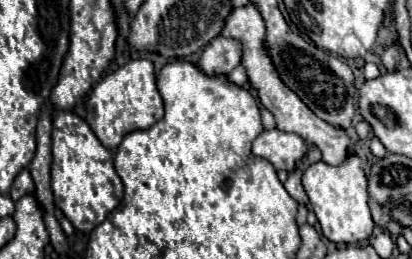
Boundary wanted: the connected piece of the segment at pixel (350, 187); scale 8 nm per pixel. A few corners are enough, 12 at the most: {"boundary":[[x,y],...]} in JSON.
{"boundary":[[357,155],[323,161],[303,187],[323,235],[359,243],[373,235],[367,177]]}

